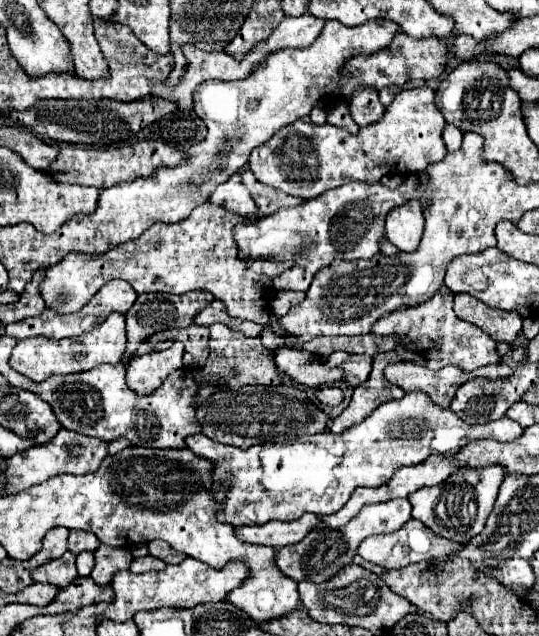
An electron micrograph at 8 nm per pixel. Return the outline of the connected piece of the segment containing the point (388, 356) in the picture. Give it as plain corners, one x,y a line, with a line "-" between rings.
395,350
381,352
375,356
371,376
361,386
355,388
351,404
335,420
331,420
329,430
345,432
347,428
365,420
365,416
369,416
379,404
383,404
387,400
399,400
405,396
405,392
401,388
397,388
389,380
385,380
385,376
383,376
383,368
387,368
389,364
395,364
395,362
401,362
401,358

